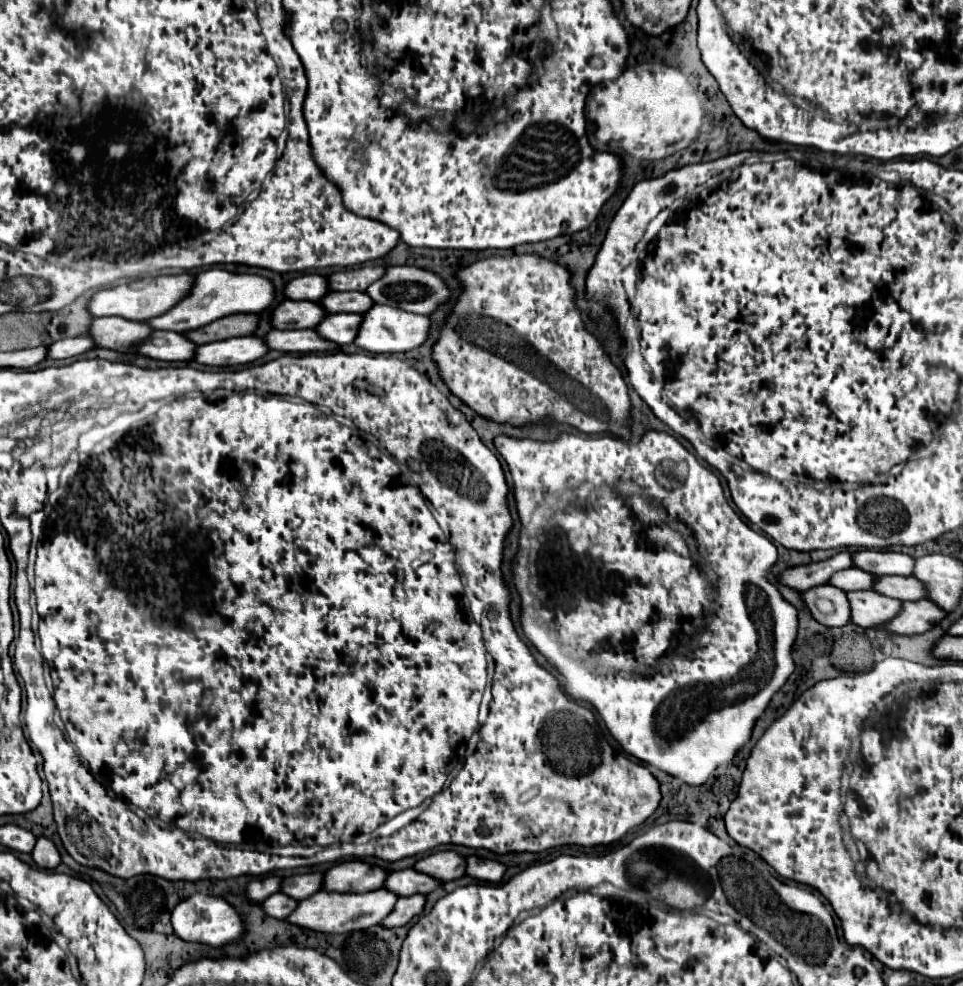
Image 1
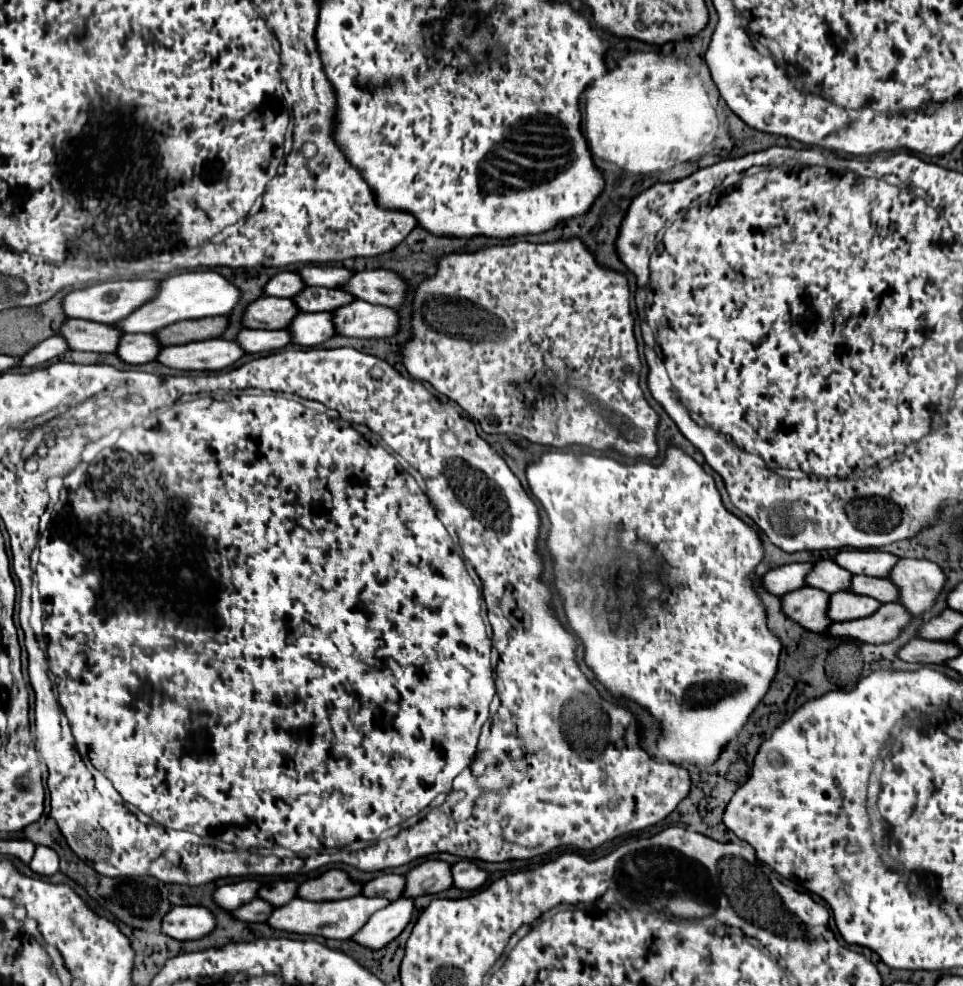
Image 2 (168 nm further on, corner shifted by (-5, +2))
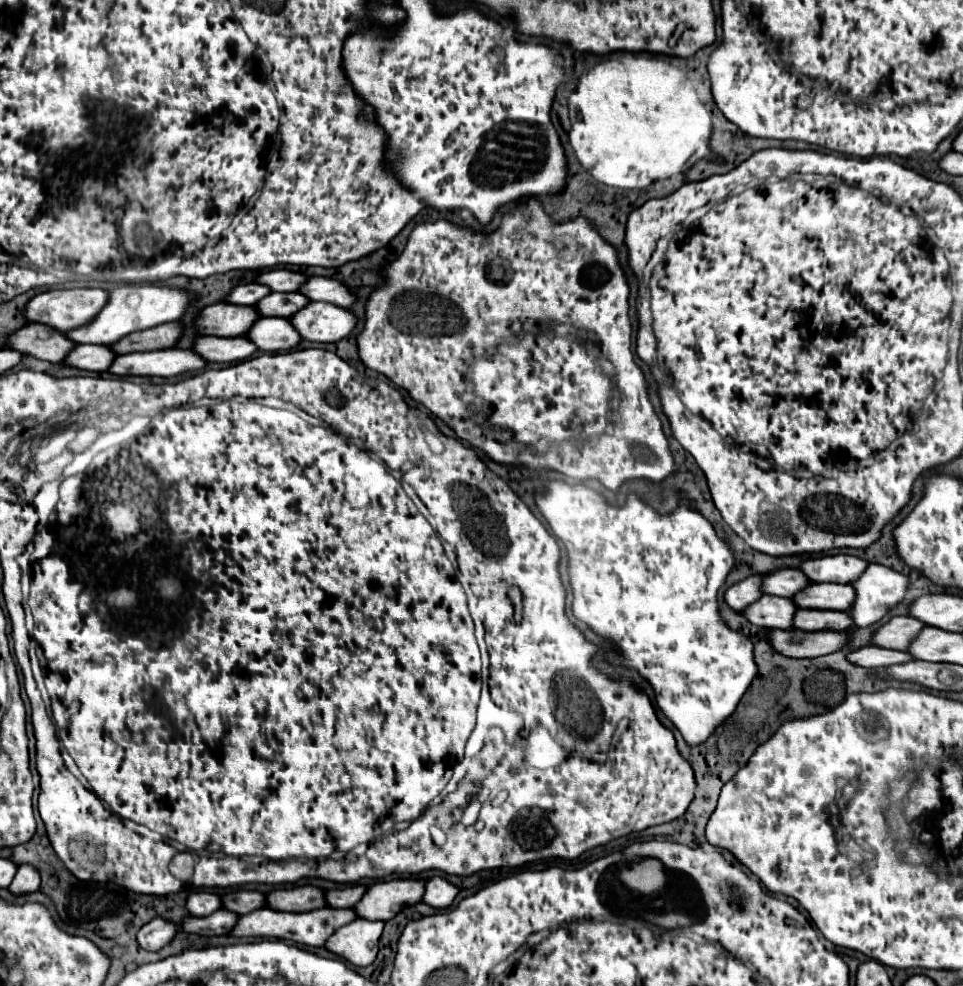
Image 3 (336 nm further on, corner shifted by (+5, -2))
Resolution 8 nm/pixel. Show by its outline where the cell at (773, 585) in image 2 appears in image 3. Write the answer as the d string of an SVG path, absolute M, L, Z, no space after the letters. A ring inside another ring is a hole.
M752 575L752 577L728 587L724 593L724 601L728 603L730 609L744 611L746 605L750 605L762 597L762 593L758 591L758 583L762 583L762 575Z

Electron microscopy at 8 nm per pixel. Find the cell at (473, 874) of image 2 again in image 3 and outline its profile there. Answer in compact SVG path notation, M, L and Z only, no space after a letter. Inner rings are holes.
M432 877L430 881L426 881L424 885L424 897L422 903L434 907L434 909L446 909L452 905L454 897L458 895L458 887L450 885L446 879L442 877Z

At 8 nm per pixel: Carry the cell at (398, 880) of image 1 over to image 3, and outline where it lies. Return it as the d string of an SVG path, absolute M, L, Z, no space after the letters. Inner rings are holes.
M358 885L358 887L346 887L346 889L332 889L332 891L326 891L324 893L324 899L326 899L326 905L328 907L354 907L360 897L364 895L366 887Z

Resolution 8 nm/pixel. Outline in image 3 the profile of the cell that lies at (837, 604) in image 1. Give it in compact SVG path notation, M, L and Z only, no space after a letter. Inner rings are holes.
M764 595L756 603L748 605L742 611L742 617L756 625L756 627L766 627L766 629L792 629L790 619L794 617L794 603L792 599L778 599Z

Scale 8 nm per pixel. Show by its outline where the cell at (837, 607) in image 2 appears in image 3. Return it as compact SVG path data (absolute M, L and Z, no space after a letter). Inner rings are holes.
M798 609L792 623L800 631L848 631L852 627L850 617L844 611L818 609Z

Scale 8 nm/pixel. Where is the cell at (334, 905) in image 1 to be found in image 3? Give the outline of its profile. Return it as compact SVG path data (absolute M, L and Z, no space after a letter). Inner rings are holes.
M262 907L258 911L246 913L238 917L236 925L232 927L230 935L234 937L268 937L268 939L286 939L294 941L300 945L310 945L310 947L320 947L326 943L326 939L338 931L342 925L354 921L356 915L352 909L332 909L332 907L322 907L314 909L308 913L282 913L282 911L272 911L268 907Z

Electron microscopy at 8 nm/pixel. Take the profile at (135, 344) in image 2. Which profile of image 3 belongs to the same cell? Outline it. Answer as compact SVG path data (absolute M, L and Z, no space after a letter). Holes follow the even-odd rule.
M74 347L64 365L86 369L86 371L106 371L116 355L110 355L110 347Z

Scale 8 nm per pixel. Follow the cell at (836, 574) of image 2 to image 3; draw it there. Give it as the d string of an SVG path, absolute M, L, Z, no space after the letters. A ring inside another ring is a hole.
M776 569L762 577L760 591L764 595L794 597L806 585L808 585L808 579L804 579L804 575L798 569Z

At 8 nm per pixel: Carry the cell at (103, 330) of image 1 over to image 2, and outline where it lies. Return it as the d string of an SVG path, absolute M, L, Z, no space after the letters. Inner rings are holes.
M68 319L62 325L60 335L68 339L70 349L114 353L124 333L116 325L96 323L96 321L86 321L86 319Z

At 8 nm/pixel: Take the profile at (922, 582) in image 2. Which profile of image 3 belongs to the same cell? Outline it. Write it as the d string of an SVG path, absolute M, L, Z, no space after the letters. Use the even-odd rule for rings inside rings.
M872 563L850 585L854 587L856 599L848 609L848 615L854 625L866 627L880 621L890 607L904 599L908 577L892 571L890 567Z

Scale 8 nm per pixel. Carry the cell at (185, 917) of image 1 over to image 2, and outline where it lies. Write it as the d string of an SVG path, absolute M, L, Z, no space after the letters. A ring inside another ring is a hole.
M182 905L174 907L164 917L162 929L166 935L180 941L202 939L216 929L216 917L204 905Z

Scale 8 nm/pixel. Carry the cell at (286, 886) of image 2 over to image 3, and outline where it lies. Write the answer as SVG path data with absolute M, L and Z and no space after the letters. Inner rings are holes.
M230 891L222 895L222 909L228 909L236 915L246 915L264 905L266 905L266 899L258 891Z

